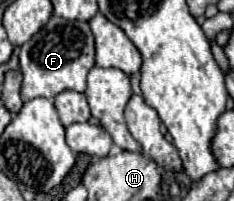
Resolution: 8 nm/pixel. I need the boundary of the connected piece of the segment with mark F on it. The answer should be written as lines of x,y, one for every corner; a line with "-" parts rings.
51,16
49,22
29,42
21,46
19,66
23,74
23,84
21,84
23,100
31,100
39,96
55,98
65,88
83,92
87,74
95,66
95,42
89,24

